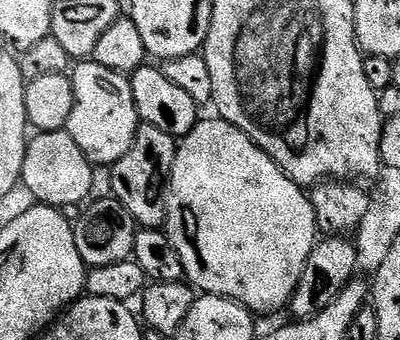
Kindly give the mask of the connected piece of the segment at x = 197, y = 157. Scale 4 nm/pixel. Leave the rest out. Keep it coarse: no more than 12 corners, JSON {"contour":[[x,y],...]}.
{"contour":[[230,122],[180,139],[165,224],[185,278],[285,310],[310,195]]}

